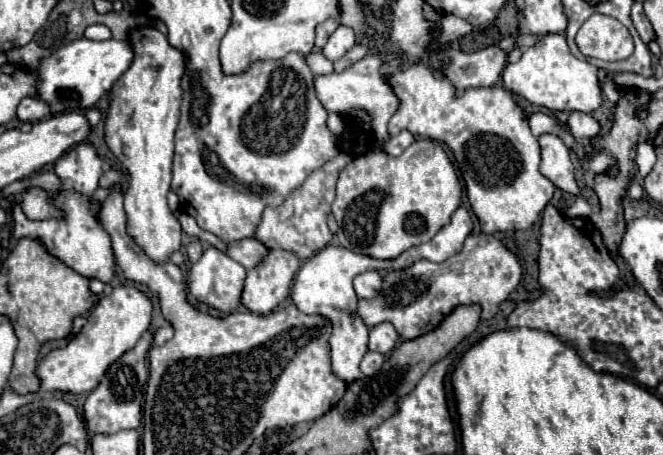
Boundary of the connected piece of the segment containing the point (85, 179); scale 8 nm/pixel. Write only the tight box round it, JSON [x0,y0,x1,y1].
[13,142,115,282]

